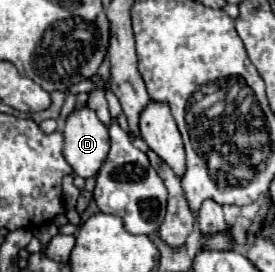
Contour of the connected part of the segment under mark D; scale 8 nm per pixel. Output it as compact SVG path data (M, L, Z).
M82 108L72 112L64 126L64 158L72 166L74 174L82 178L94 178L108 158L110 136L108 128L98 120L96 112Z

